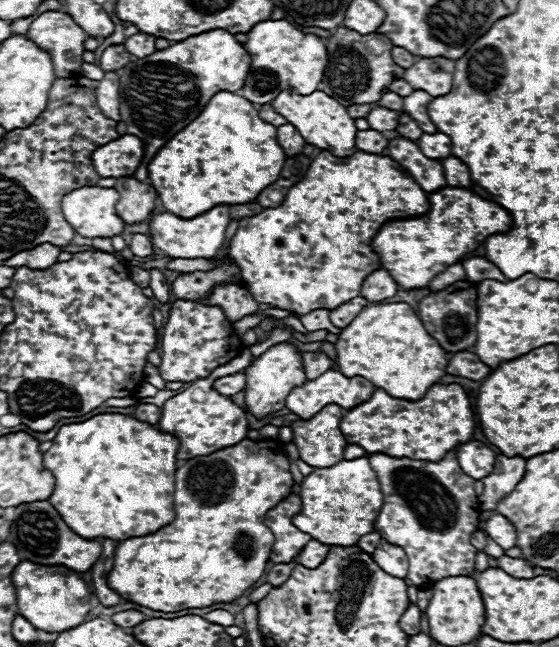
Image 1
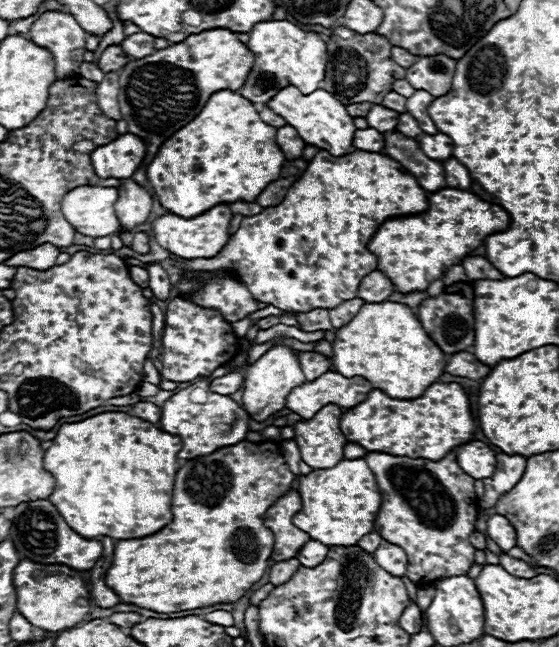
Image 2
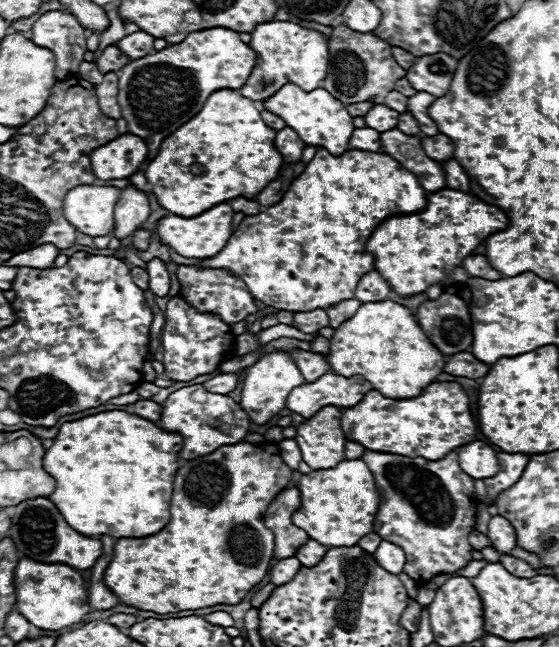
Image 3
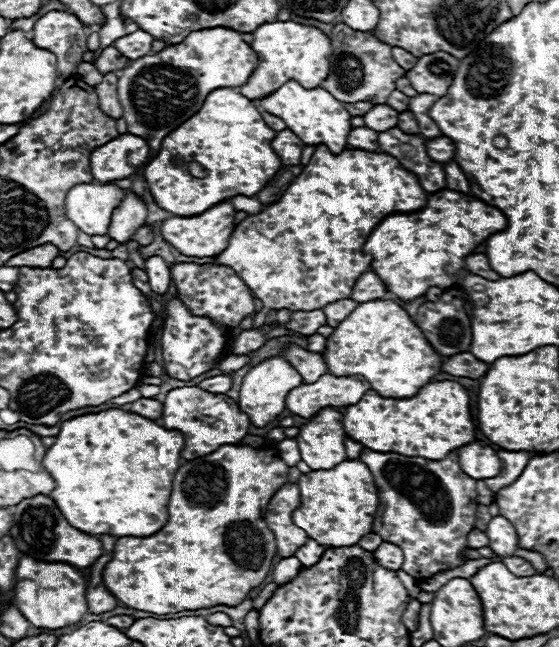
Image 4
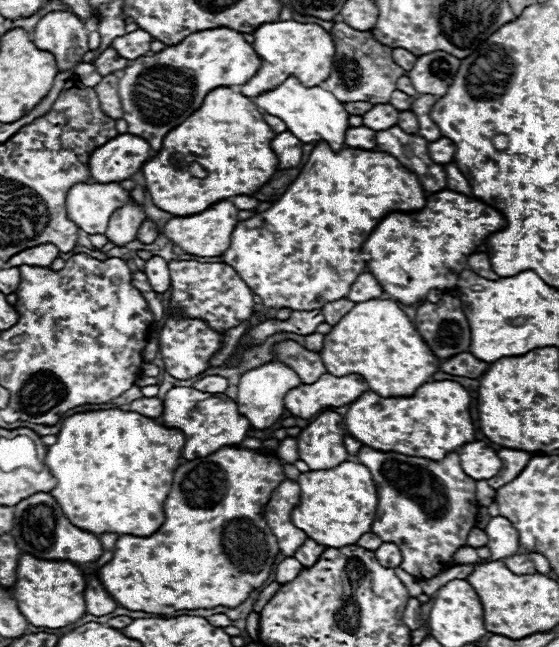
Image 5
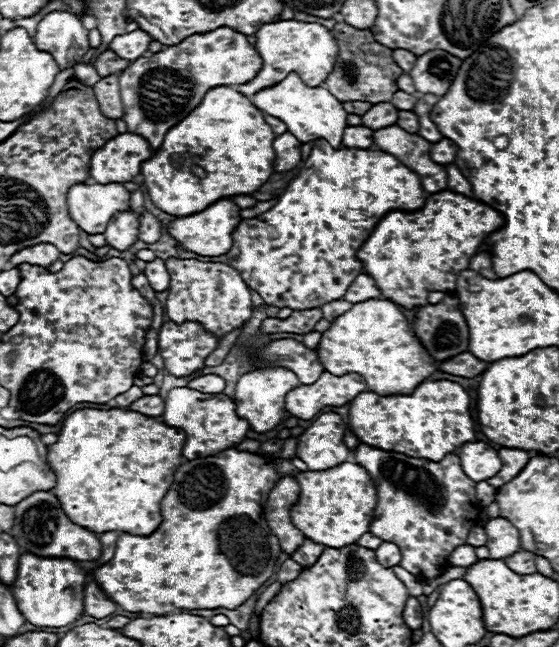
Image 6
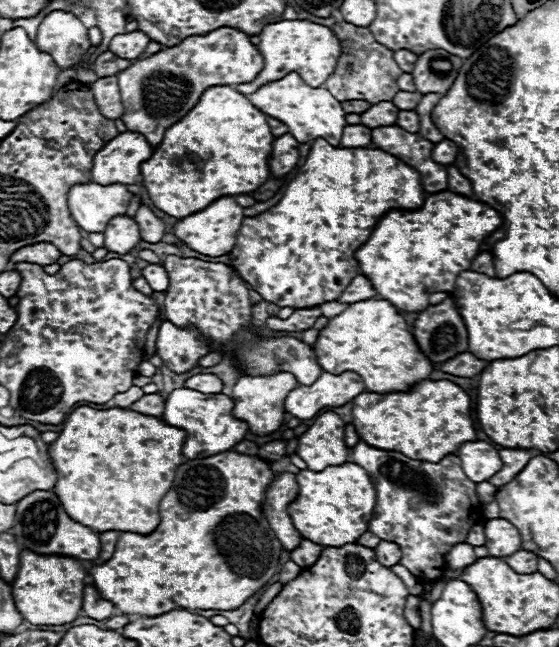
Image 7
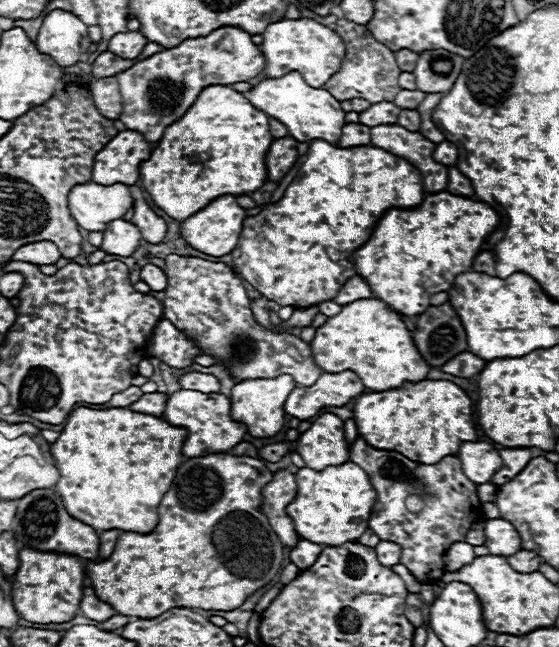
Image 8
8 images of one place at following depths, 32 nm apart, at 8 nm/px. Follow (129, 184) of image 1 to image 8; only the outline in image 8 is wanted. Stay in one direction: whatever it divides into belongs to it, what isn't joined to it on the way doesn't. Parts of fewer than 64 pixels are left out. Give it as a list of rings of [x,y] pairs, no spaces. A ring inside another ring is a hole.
[[[112,220],[112,224],[108,224],[108,228],[104,230],[104,242],[100,246],[100,250],[104,250],[106,254],[112,256],[132,256],[138,246],[140,246],[140,230],[126,220]]]

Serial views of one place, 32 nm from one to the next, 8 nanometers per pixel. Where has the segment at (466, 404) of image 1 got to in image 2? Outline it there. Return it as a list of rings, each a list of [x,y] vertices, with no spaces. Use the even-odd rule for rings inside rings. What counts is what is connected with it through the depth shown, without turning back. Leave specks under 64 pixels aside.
[[[434,382],[426,388],[420,398],[414,400],[396,400],[388,398],[388,404],[358,404],[348,410],[348,416],[340,418],[340,428],[348,442],[364,446],[368,452],[386,452],[394,456],[408,456],[408,458],[426,458],[426,460],[442,460],[452,448],[462,446],[474,438],[474,418],[470,412],[470,402],[464,388],[456,382],[440,384]]]

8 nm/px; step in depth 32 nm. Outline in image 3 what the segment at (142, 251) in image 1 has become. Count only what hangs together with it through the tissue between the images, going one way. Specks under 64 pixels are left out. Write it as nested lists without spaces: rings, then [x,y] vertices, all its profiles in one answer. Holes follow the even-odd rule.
[[[140,228],[140,230],[134,232],[134,248],[136,250],[146,250],[148,244],[150,244],[150,240],[152,240],[152,234],[148,230]]]

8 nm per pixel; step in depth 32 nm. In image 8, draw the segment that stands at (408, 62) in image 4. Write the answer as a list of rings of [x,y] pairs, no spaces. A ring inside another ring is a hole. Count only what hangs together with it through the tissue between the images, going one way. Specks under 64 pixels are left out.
[[[408,50],[396,52],[396,64],[398,64],[398,68],[402,72],[412,72],[414,66],[416,66],[416,62],[418,62],[418,58],[420,58],[418,52],[408,52]]]

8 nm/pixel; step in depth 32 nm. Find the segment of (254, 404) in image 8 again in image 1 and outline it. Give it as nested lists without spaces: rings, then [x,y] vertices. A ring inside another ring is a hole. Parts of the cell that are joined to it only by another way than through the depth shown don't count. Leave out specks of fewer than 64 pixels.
[[[282,342],[280,346],[268,348],[260,358],[256,358],[244,370],[244,376],[246,376],[244,402],[246,402],[248,412],[252,416],[256,416],[256,418],[264,418],[264,416],[268,416],[268,414],[272,414],[276,410],[282,410],[288,392],[306,382],[306,374],[304,374],[304,368],[302,368],[300,352],[294,346],[286,344],[286,342]]]

